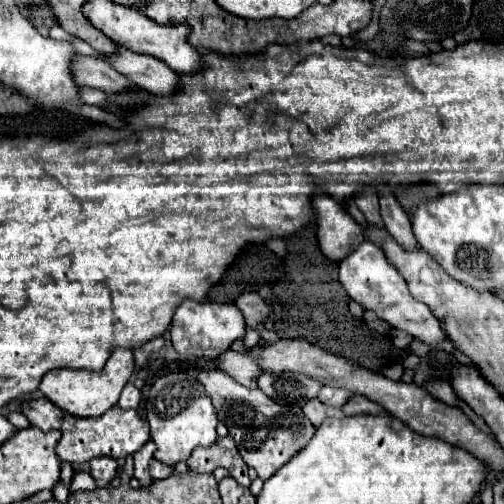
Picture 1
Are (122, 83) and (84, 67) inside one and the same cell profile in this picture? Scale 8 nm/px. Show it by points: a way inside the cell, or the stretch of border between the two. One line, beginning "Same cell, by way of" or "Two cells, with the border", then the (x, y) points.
Same cell, by way of (105, 69)

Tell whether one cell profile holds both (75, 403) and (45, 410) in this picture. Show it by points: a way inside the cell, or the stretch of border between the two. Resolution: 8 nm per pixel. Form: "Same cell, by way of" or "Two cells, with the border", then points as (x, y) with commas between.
Two cells, with the border (41, 396), (51, 400), (56, 406), (68, 412), (68, 414), (82, 418), (104, 415), (110, 408), (117, 405)

